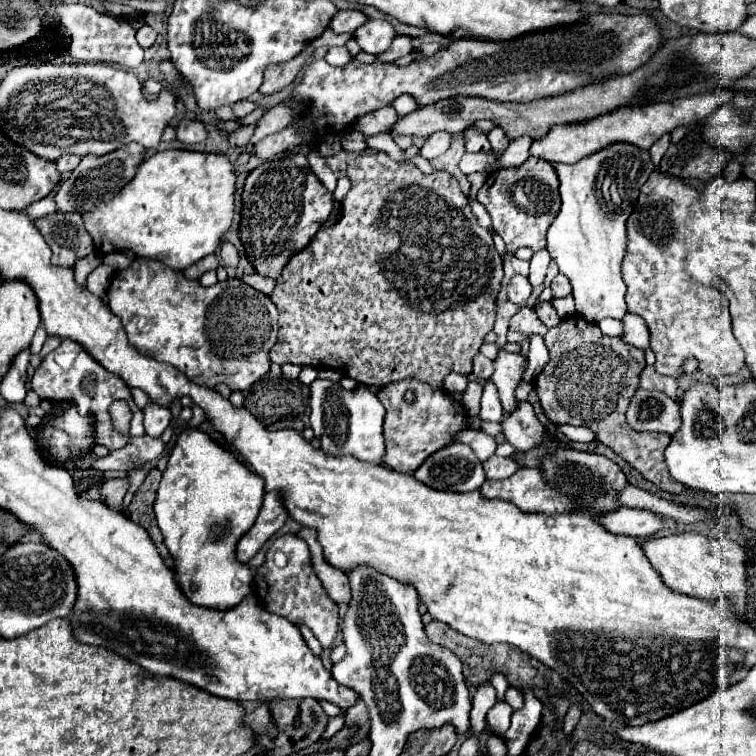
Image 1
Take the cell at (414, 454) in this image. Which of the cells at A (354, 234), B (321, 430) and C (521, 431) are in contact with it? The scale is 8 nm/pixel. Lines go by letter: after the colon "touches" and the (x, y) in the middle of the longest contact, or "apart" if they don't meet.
A: touches (415, 379)
B: touches (382, 427)
C: apart

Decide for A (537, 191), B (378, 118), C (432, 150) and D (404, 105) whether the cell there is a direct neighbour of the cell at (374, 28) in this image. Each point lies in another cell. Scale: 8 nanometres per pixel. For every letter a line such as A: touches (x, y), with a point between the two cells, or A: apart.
A: apart
B: apart
C: apart
D: apart

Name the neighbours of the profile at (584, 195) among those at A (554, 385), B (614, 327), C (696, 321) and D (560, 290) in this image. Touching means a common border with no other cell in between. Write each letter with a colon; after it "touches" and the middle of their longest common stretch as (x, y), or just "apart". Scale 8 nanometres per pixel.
A: touches (585, 318)
B: touches (609, 317)
C: touches (625, 242)
D: touches (568, 280)

